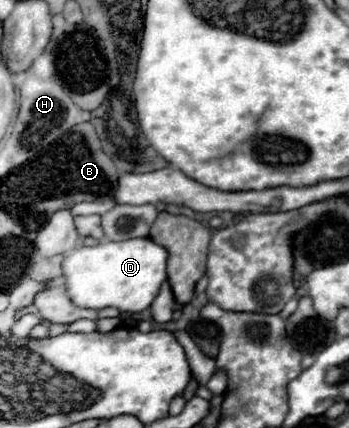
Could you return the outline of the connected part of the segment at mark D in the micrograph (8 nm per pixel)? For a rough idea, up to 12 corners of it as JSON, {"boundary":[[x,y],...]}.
{"boundary":[[149,239],[63,257],[77,307],[139,313],[167,279]]}

